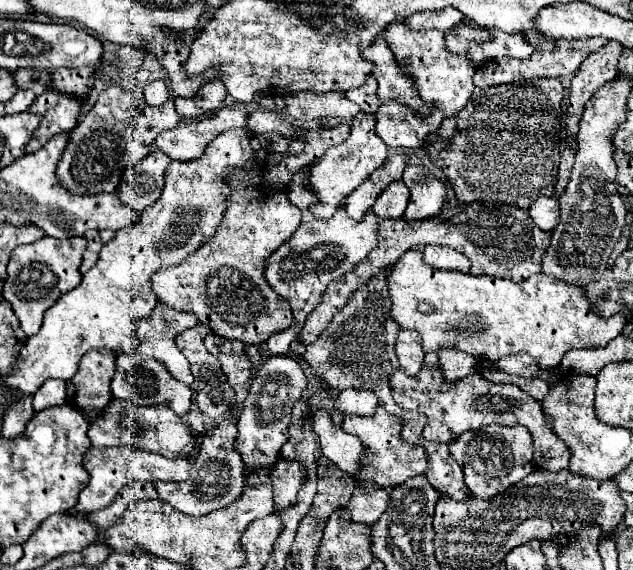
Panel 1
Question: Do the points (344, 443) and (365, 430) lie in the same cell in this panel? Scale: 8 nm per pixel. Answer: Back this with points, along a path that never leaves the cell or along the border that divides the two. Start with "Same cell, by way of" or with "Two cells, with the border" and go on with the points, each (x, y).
Two cells, with the border (341, 426), (344, 432), (353, 434), (363, 444), (363, 456), (354, 477)

